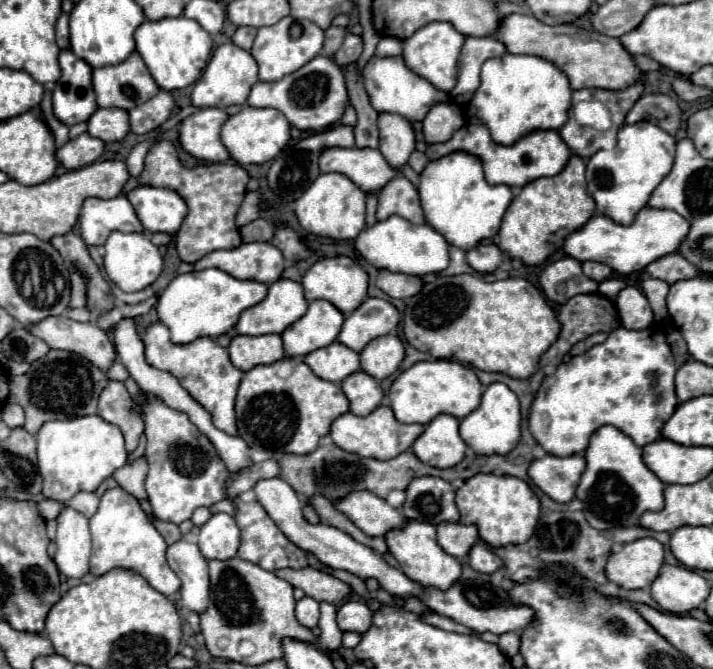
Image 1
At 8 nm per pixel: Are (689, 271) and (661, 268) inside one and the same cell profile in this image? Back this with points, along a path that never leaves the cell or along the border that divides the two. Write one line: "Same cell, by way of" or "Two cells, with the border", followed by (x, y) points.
Same cell, by way of (680, 263)

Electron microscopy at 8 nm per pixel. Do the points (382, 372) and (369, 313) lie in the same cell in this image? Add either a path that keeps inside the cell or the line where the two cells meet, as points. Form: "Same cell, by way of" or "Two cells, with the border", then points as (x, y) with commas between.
Two cells, with the border (359, 353), (363, 351), (363, 348), (365, 348), (365, 346), (371, 340), (374, 340), (379, 336), (384, 336), (390, 333), (397, 332)

